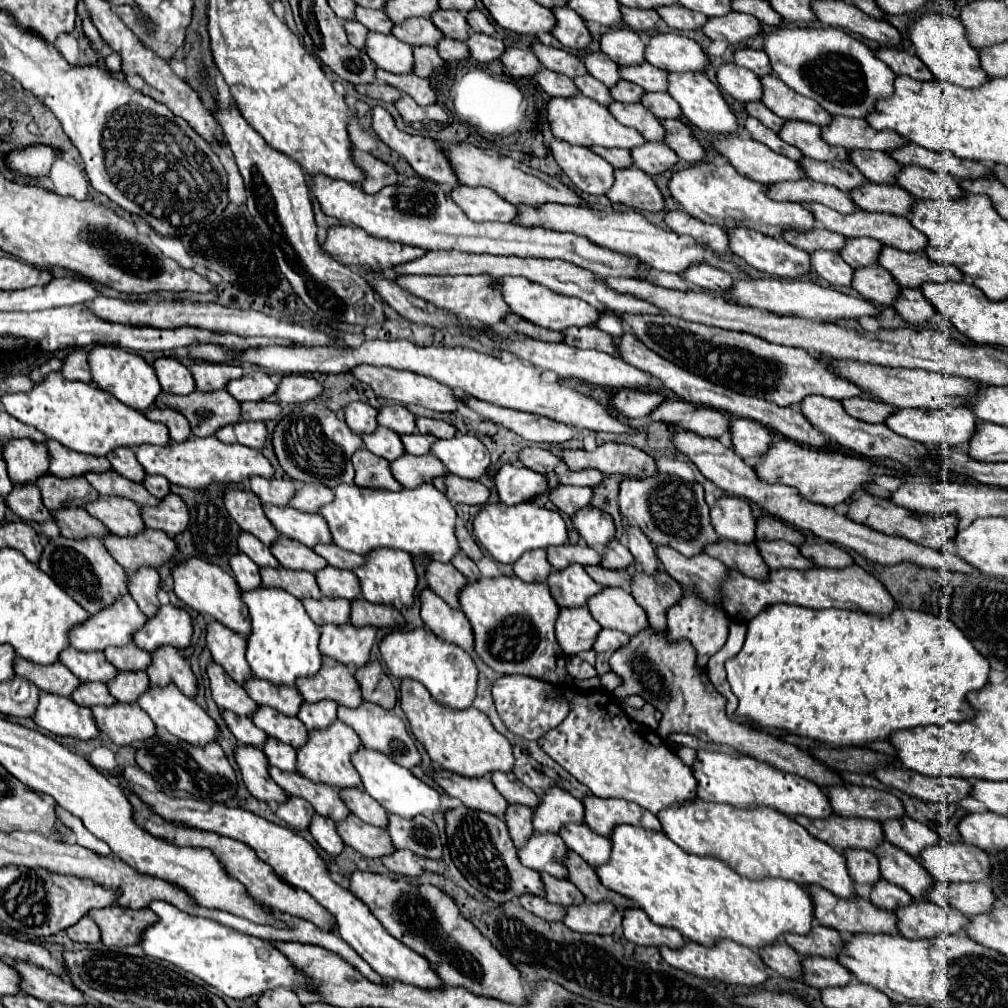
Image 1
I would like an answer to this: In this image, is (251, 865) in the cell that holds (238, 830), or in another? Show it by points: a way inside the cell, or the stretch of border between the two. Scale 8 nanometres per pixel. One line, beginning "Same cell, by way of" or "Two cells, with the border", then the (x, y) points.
Two cells, with the border (211, 832), (221, 836), (228, 836), (233, 838), (233, 840), (247, 844), (263, 862), (271, 866), (277, 876)

